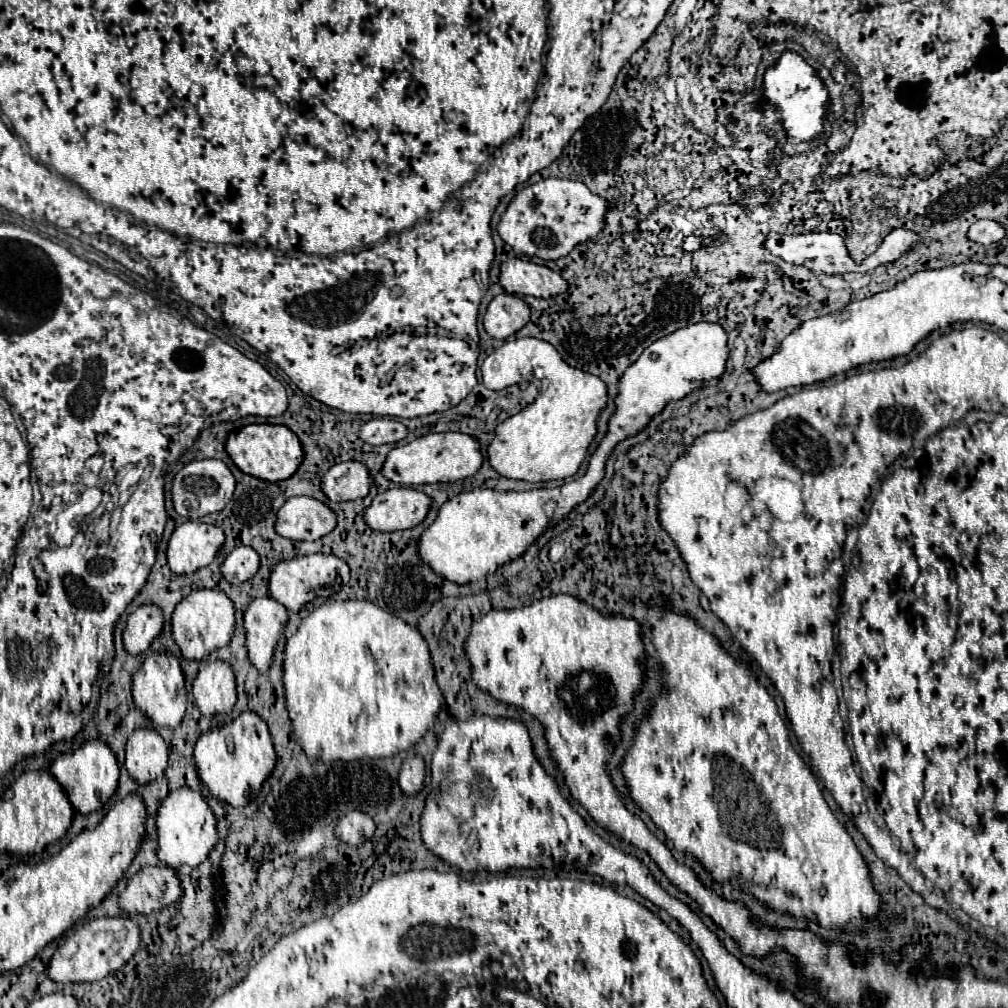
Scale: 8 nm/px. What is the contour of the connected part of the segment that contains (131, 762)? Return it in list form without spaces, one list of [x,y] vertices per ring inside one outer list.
[[[139,728],[127,742],[125,766],[139,784],[149,784],[165,774],[169,750],[161,734],[153,728]]]

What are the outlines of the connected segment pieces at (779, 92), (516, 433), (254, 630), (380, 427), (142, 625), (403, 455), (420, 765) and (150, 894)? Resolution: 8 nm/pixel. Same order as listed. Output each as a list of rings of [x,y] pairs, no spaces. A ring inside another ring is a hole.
[[[785,50],[781,52],[779,60],[765,70],[763,76],[763,102],[773,104],[773,110],[781,116],[781,126],[787,134],[789,144],[799,144],[799,142],[811,142],[817,138],[823,138],[825,128],[823,120],[827,116],[827,106],[831,102],[829,90],[825,82],[817,76],[815,68],[807,64],[803,56],[797,52]]]
[[[509,338],[509,340],[505,340],[503,346],[499,346],[491,356],[485,358],[481,372],[483,372],[483,382],[487,388],[497,390],[497,388],[513,386],[517,382],[531,382],[539,390],[539,396],[535,398],[533,404],[529,404],[519,414],[507,418],[503,424],[497,426],[495,438],[487,448],[491,466],[505,478],[527,480],[527,482],[563,480],[563,478],[571,478],[573,474],[577,474],[579,466],[585,460],[587,448],[597,434],[599,412],[605,410],[605,406],[607,406],[605,382],[593,374],[587,374],[579,368],[569,366],[559,356],[555,346],[551,346],[545,340],[537,340],[537,338]]]
[[[257,598],[245,610],[247,652],[259,672],[267,672],[273,662],[277,640],[287,624],[287,610],[275,598]]]
[[[373,418],[361,426],[359,438],[367,444],[395,444],[407,436],[407,428],[395,418]]]
[[[153,604],[139,606],[127,620],[127,628],[123,632],[123,644],[129,654],[147,652],[151,642],[161,634],[165,624],[161,608]]]
[[[443,432],[443,434],[427,434],[415,438],[405,446],[393,448],[383,464],[383,476],[401,486],[457,482],[473,476],[481,468],[481,464],[483,464],[481,444],[475,436],[463,432]]]
[[[409,756],[403,762],[403,768],[399,772],[399,786],[403,794],[413,796],[423,790],[423,780],[425,780],[425,762],[421,756]]]
[[[165,864],[143,866],[119,896],[119,906],[127,914],[153,914],[169,904],[177,904],[183,886],[177,872]]]

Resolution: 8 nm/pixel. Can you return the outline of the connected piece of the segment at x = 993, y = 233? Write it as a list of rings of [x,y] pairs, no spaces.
[[[981,220],[981,222],[975,222],[969,232],[967,232],[967,238],[977,242],[977,244],[993,244],[993,242],[999,242],[1001,238],[1005,238],[1005,228],[997,222],[989,222],[989,220]]]

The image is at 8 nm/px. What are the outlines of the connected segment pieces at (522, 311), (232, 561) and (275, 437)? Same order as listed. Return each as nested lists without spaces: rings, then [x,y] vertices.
[[[499,294],[491,300],[483,324],[491,338],[505,340],[519,332],[529,322],[529,316],[529,306],[521,298],[511,294]]]
[[[251,546],[235,548],[221,566],[229,584],[241,584],[251,580],[259,570],[259,554]]]
[[[275,424],[245,426],[239,432],[229,434],[225,448],[241,472],[267,480],[267,482],[281,482],[281,480],[291,478],[297,472],[299,464],[303,462],[301,442],[287,426],[275,426]]]

